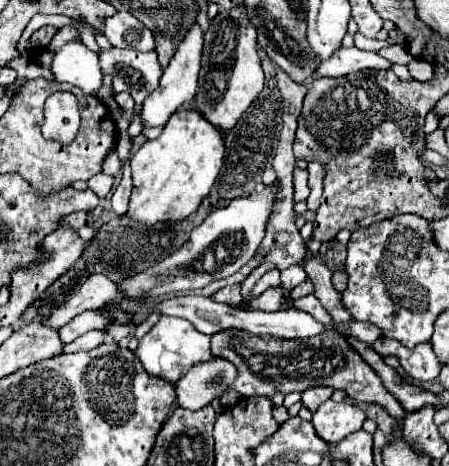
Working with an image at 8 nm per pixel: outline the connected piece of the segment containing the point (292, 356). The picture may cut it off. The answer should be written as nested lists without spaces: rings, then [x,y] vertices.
[[[225,329],[211,335],[211,351],[215,357],[229,359],[233,365],[237,365],[239,377],[231,385],[231,389],[239,391],[243,397],[275,395],[275,393],[287,395],[293,391],[303,393],[305,389],[325,385],[333,389],[343,389],[347,391],[349,397],[357,401],[379,403],[397,421],[403,421],[405,417],[403,407],[389,391],[383,389],[377,373],[361,359],[359,353],[353,351],[353,347],[349,347],[345,337],[341,337],[341,333],[335,329],[327,329],[325,333],[317,337],[309,337],[307,341],[281,339],[273,335],[255,337],[247,331]]]

